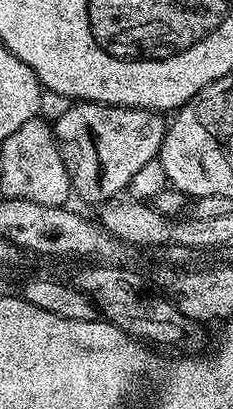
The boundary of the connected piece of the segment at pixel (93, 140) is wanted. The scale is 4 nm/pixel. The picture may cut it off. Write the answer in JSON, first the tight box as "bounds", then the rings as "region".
{"bounds":[53,101,168,204],"region":[[[76,101],[74,104],[68,105],[71,106],[59,119],[54,119],[53,129],[55,132],[56,138],[59,139],[61,143],[61,149],[69,163],[69,169],[71,172],[71,185],[73,187],[74,193],[76,195],[80,194],[87,202],[99,202],[98,204],[106,204],[116,196],[122,195],[119,194],[151,161],[156,161],[159,158],[159,149],[163,143],[163,137],[168,128],[168,123],[165,121],[164,115],[162,113],[153,111],[153,110],[142,110],[141,108],[129,108],[128,106],[106,106],[100,102],[80,102]]]}

